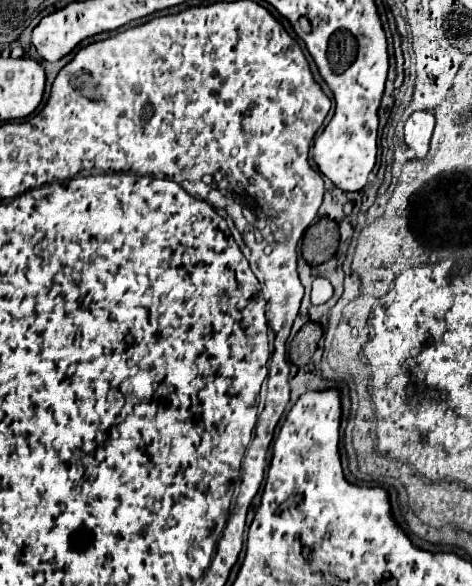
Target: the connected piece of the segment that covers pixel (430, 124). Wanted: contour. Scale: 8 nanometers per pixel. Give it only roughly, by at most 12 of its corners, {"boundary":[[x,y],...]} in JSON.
{"boundary":[[417,111],[405,123],[405,143],[423,159],[435,117]]}

